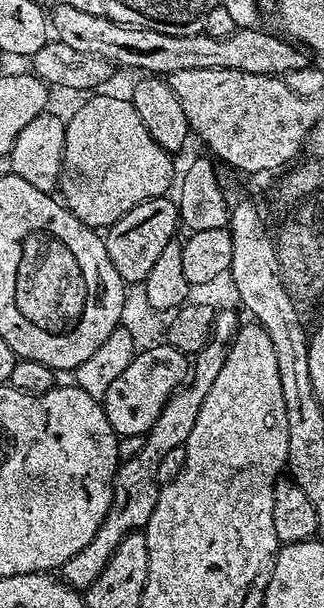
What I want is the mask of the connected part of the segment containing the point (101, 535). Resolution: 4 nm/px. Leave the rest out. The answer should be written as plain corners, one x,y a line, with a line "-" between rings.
226,308
217,313
210,341
193,357
186,383
168,398
164,410
160,410
160,418
156,418
156,422
146,433
142,449
132,458
119,463
112,481
112,502
108,506
108,514
104,514
104,522
100,522
100,530
96,530
92,542
84,546
80,554
72,554
72,558
68,558
68,562
61,566
61,579
70,587
77,590
92,587
96,578
100,578
100,574
104,572
104,566
108,566
112,554
116,554
120,542
124,542
128,534
143,531
148,526
152,510
156,510
160,491
158,463
162,461
165,452
185,445
186,436
192,430
195,418
200,414
200,406
204,406
204,398
208,398
208,390
212,390
212,382
216,382
216,377
226,364
232,338
238,335
239,327
240,321
232,309

